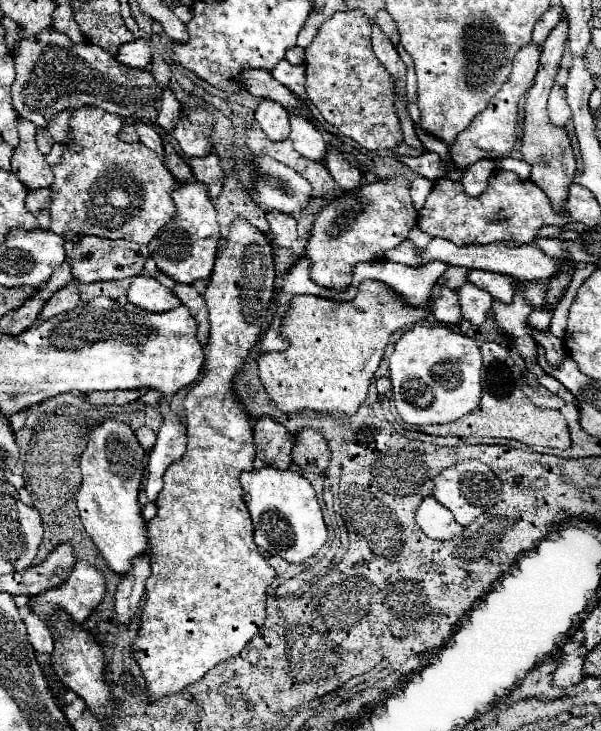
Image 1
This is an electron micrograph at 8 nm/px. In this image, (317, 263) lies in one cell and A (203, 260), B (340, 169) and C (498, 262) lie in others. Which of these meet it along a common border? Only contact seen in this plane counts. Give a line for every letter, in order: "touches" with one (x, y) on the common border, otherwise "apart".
A: apart
B: touches (352, 190)
C: touches (393, 248)

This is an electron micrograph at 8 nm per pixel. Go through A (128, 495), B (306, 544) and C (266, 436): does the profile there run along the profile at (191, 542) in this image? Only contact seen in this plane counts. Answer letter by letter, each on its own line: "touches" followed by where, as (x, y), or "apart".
A: touches (148, 536)
B: touches (247, 508)
C: touches (253, 443)

